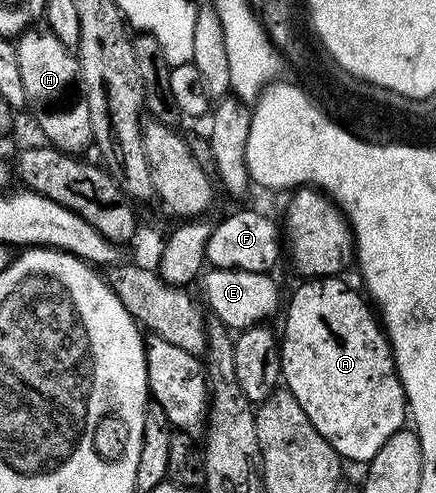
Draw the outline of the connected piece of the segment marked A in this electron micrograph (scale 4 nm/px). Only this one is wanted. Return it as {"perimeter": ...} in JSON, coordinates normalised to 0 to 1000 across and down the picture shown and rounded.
{"perimeter":[[[780,560],[700,566],[672,594],[654,635],[654,669],[640,675],[644,773],[695,826],[704,850],[768,907],[830,895],[862,915],[915,876],[933,854],[929,795],[901,734],[901,712],[849,613]]]}

